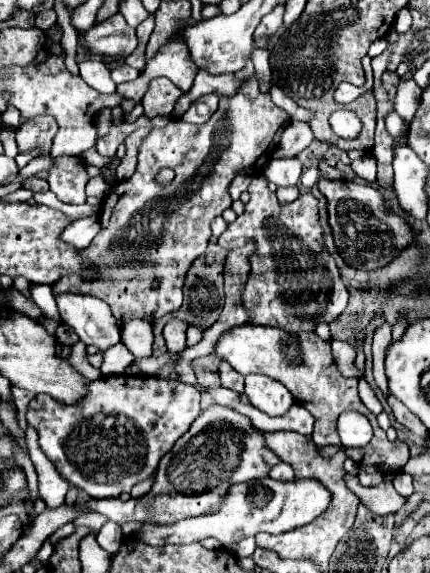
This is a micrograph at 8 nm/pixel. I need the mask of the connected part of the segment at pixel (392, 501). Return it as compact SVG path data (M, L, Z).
M345 472L345 484L357 494L357 498L361 500L361 504L365 504L371 512L375 514L391 514L401 510L401 506L406 503L407 499L399 496L393 488L391 482L381 482L377 486L365 488L359 484L355 474Z

